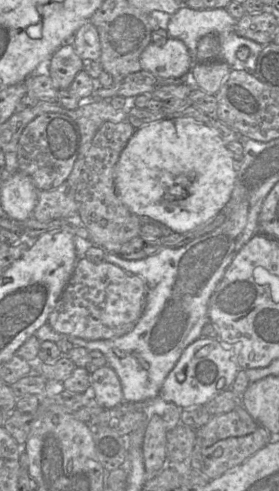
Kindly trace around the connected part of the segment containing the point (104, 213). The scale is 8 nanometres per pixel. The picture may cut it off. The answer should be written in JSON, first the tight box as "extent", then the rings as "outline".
{"extent":[75,106,186,248],"outline":[[[134,106],[127,114],[128,121],[104,122],[94,135],[88,150],[84,167],[79,176],[81,184],[76,185],[75,201],[80,223],[88,230],[94,245],[104,248],[105,244],[124,244],[138,237],[140,219],[119,198],[115,187],[115,166],[122,150],[136,129],[164,119],[186,118],[181,113],[160,114]]]}

